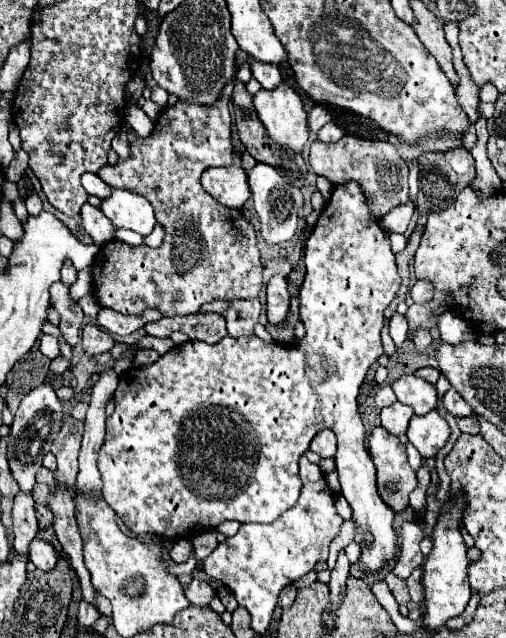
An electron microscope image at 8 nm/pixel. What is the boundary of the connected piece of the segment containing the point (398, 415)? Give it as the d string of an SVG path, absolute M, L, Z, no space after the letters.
M394 402L392 406L380 410L380 424L382 424L390 434L402 436L402 434L406 434L406 428L408 428L412 414L414 414L414 412L412 412L410 406L404 406L404 404L400 404L400 402Z

